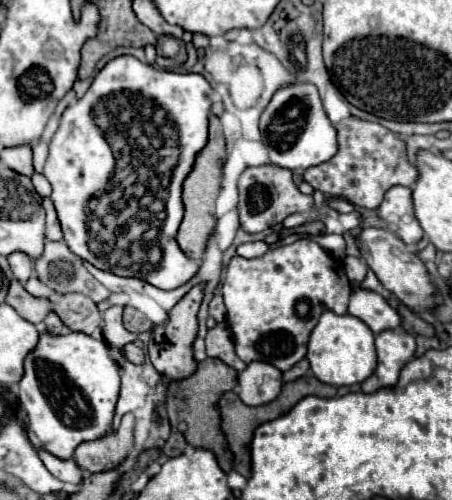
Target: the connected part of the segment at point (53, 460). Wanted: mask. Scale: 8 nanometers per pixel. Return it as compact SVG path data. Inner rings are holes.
M36 448L40 460L44 462L44 466L50 470L52 476L56 476L62 482L70 482L70 484L80 484L84 478L84 472L74 464L74 460L58 460L56 456L52 456L50 452Z

